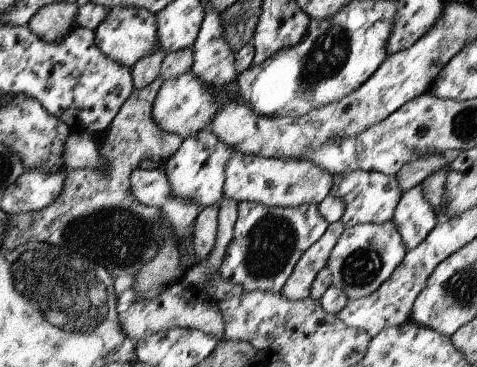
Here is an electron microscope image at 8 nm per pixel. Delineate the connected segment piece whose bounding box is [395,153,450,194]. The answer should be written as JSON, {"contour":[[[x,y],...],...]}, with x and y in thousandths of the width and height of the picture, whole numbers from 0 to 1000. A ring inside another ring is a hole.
{"contour":[[[910,417],[906,425],[878,428],[864,436],[864,441],[855,441],[855,447],[847,447],[828,477],[841,529],[864,518],[893,480],[918,469],[922,458],[931,458],[935,447],[941,447],[939,441],[943,436],[931,425],[931,417]]]}

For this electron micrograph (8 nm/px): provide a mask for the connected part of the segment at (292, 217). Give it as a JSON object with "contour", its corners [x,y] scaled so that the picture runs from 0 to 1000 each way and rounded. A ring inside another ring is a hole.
{"contour":[[[503,550],[497,586],[488,649],[478,662],[459,736],[470,763],[503,774],[516,796],[589,796],[631,698],[673,649],[690,616],[690,605],[671,589],[665,556],[591,567]]]}

